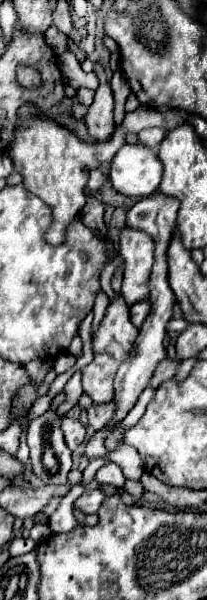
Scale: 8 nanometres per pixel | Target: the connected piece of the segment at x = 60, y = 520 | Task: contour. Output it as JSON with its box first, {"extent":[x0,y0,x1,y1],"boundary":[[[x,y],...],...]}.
{"extent":[49,484,85,532],"boundary":[[[77,484],[77,486],[73,486],[73,490],[61,500],[61,504],[59,504],[59,508],[49,516],[49,528],[53,530],[53,532],[69,532],[69,530],[73,530],[75,528],[75,516],[73,516],[73,502],[75,502],[75,498],[79,498],[81,494],[85,492],[85,488],[83,488],[83,484]]]}

